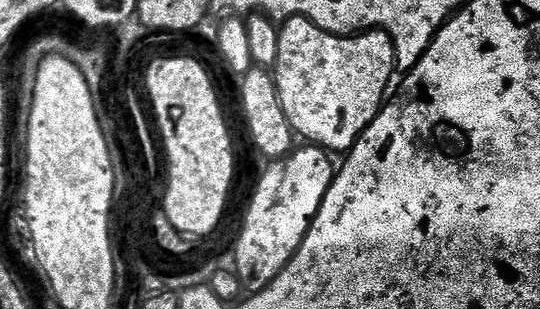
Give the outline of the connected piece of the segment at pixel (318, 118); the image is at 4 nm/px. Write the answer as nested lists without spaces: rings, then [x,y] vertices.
[[[301,17],[287,19],[279,32],[274,77],[286,120],[309,143],[329,152],[351,150],[366,127],[380,115],[380,107],[393,85],[392,74],[397,73],[397,68],[392,38],[384,30],[355,36],[328,34]]]

